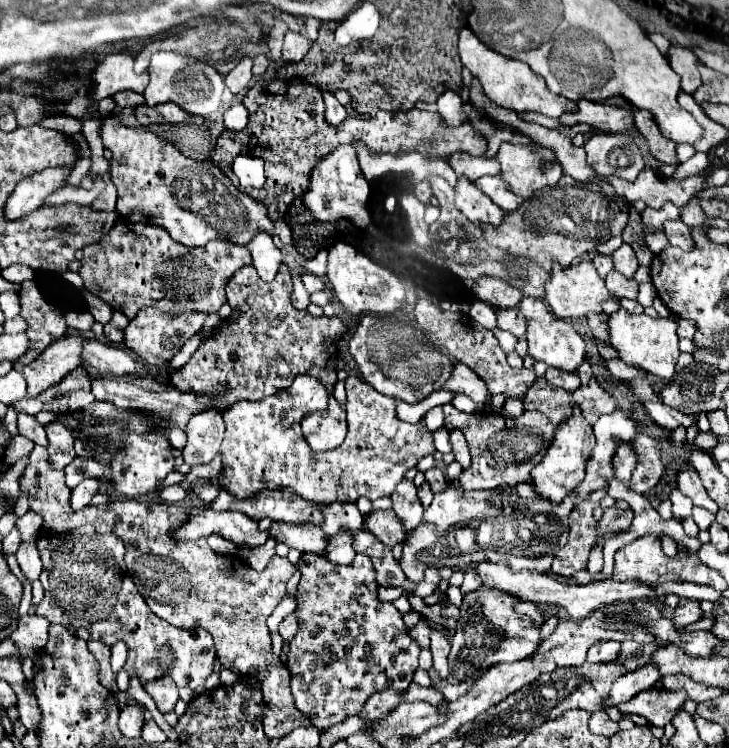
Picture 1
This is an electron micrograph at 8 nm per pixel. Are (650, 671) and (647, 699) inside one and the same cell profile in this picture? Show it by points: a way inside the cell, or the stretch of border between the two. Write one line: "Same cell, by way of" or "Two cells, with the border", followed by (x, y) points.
Two cells, with the border (617, 706), (619, 704), (629, 702), (634, 696), (636, 696), (638, 692), (641, 692), (642, 690), (648, 688), (655, 687)

